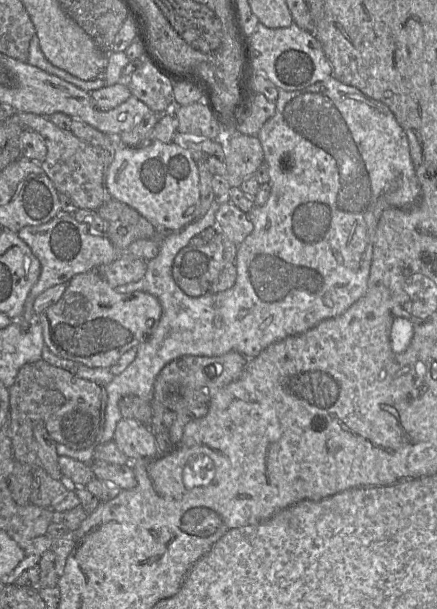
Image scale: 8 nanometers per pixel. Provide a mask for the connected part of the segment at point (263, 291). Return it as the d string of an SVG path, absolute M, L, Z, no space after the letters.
M332 75L323 81L319 81L302 90L278 90L278 98L275 101L275 113L264 123L257 135L263 148L264 162L268 165L271 192L264 205L260 207L254 207L249 213L246 213L248 215L248 219L253 224L253 231L244 239L242 243L237 246L237 254L235 259L237 276L233 287L217 294L206 293L200 297L190 297L179 288L172 276L172 265L177 253L182 248L189 245L190 239L192 237L209 227L216 226L215 215L220 207L220 204L214 200L204 216L191 222L183 229L176 232L167 232L167 234L160 238L159 253L153 259L146 261L146 273L140 280L114 288L114 290L120 294L141 291L153 295L160 302L162 314L158 325L156 326L150 338L137 347L137 353L134 361L122 373L114 376L111 382L105 386L107 402L105 407L103 430L99 438L97 438L95 444L88 449L80 451L74 451L62 444L57 444L56 447L59 456L66 456L86 464L92 464L97 446L113 440L116 425L122 419L118 407L118 401L120 398L127 394L133 394L144 400L151 401L155 379L163 367L169 362L187 355L220 356L232 351L238 352L244 355L246 358L254 358L269 345L288 336L304 333L315 327L321 321L344 313L366 292L375 243L375 233L382 212L385 209L392 207L400 209L411 208L415 206L421 198L421 186L410 157L407 135L397 122L394 114L385 104L364 95L355 87L338 81Z

